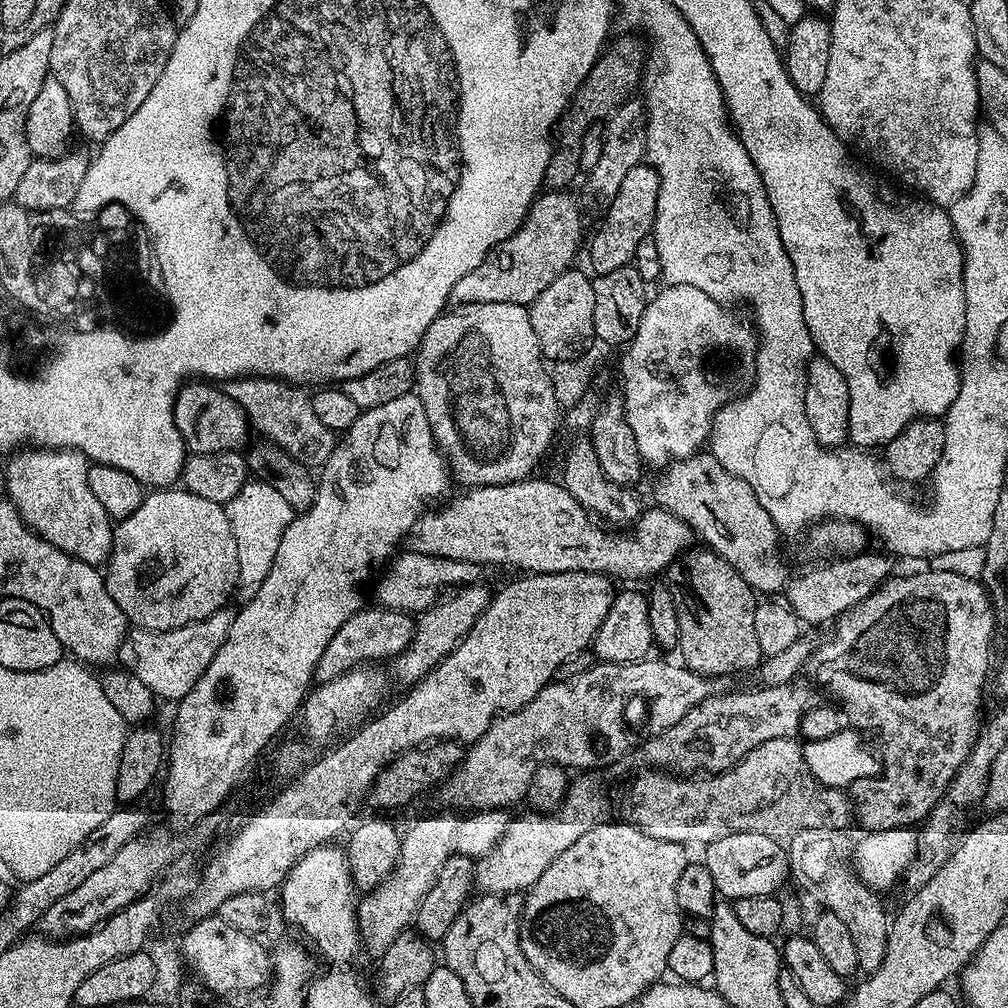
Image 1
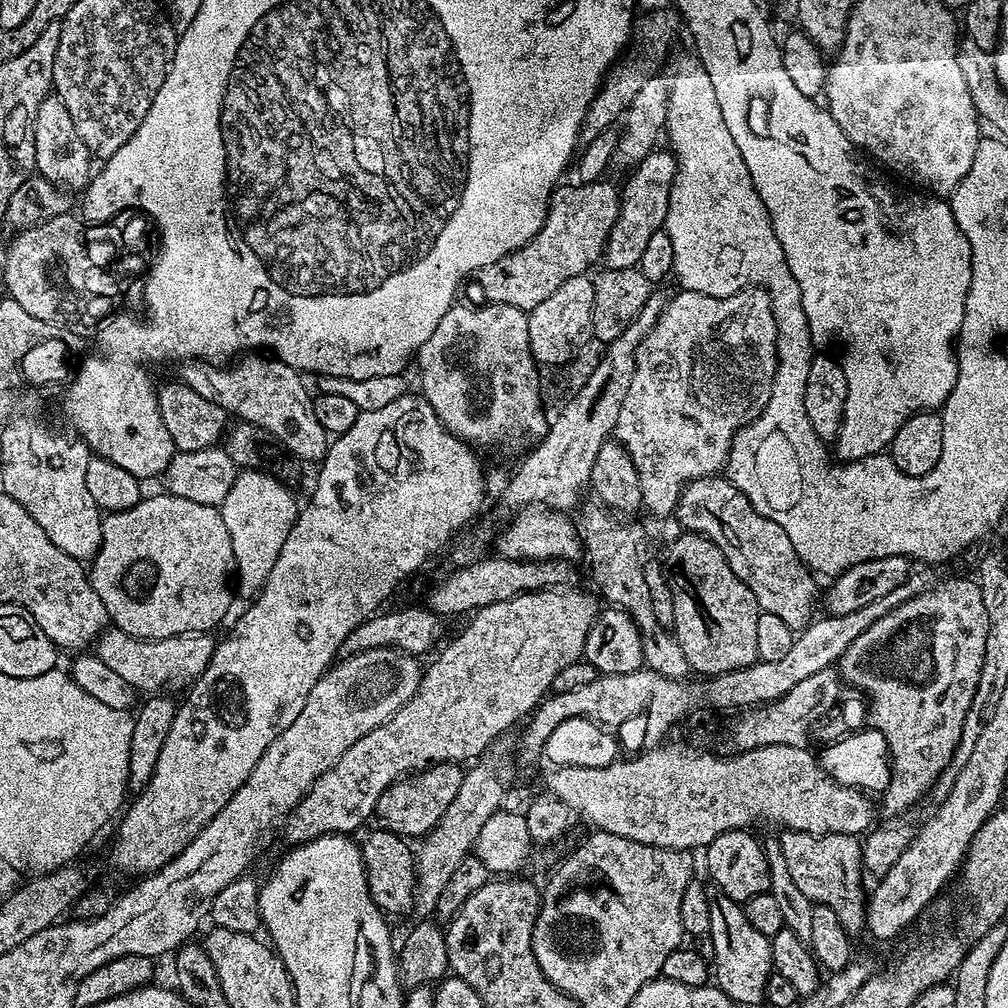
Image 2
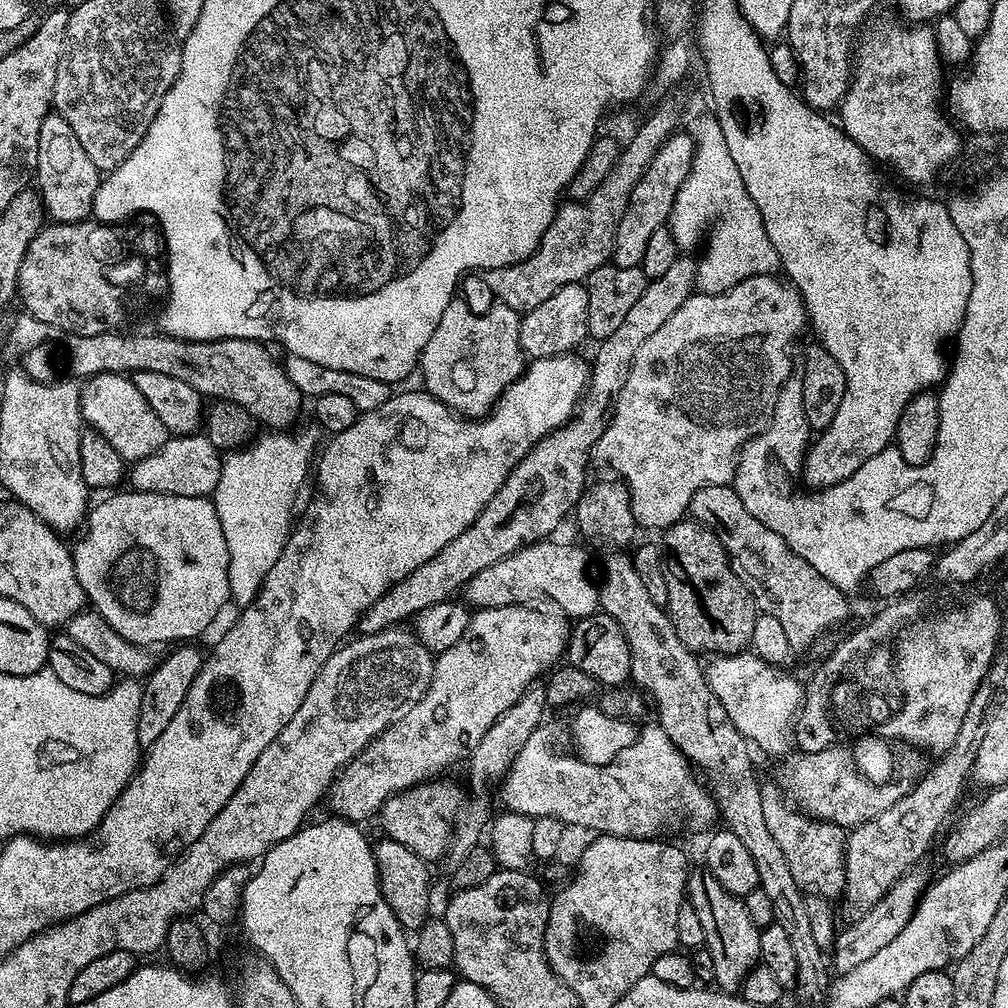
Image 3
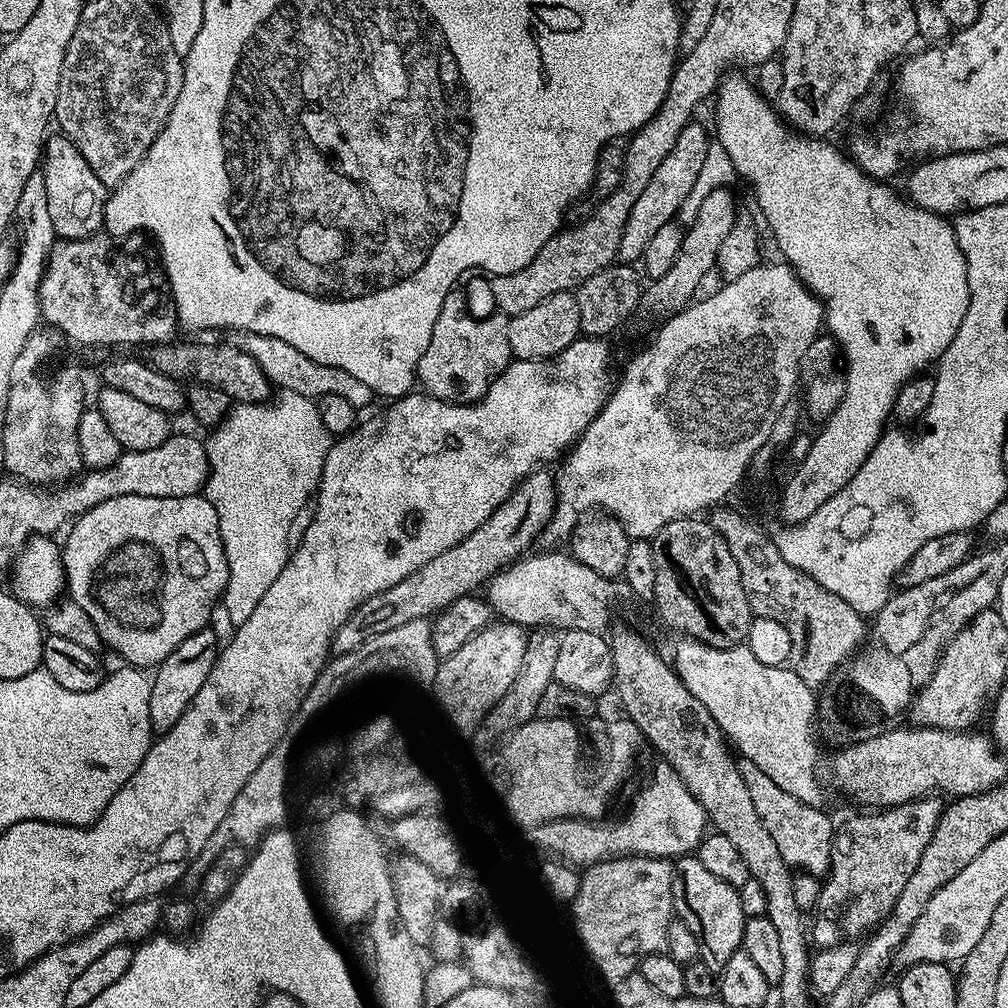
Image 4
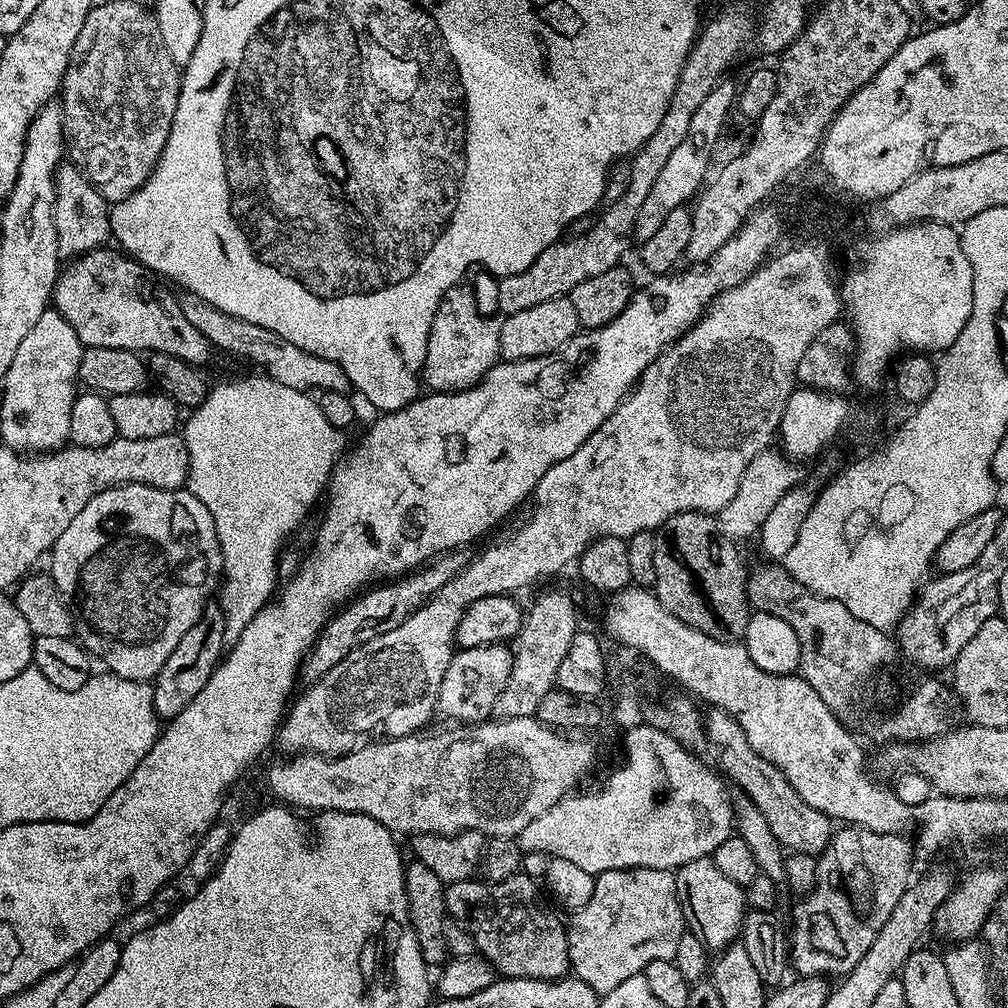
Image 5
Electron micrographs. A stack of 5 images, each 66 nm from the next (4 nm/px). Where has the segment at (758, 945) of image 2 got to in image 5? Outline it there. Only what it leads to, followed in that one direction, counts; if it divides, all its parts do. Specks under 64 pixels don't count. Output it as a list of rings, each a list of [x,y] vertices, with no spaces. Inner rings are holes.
[[[709,857],[686,862],[674,872],[676,893],[682,906],[687,931],[695,932],[710,950],[723,950],[739,937],[746,915],[746,892],[741,885],[730,882]]]

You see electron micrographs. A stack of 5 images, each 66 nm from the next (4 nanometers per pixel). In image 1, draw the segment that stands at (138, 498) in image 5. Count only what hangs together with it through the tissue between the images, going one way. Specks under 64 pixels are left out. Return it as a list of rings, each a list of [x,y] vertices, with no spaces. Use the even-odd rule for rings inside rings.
[[[180,486],[152,490],[130,518],[115,525],[112,554],[106,561],[106,583],[114,602],[137,629],[165,632],[206,619],[229,603],[228,595],[238,588],[239,577],[238,550],[230,518],[225,505],[210,502],[210,498],[198,498],[198,494]]]

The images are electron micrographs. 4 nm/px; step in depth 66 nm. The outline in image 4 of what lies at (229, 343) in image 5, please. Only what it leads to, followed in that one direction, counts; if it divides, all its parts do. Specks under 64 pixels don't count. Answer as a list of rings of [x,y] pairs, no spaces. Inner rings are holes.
[[[238,332],[235,333],[234,343],[262,366],[269,385],[276,387],[277,384],[277,389],[313,398],[326,394],[339,394],[357,410],[364,410],[364,407],[374,400],[374,393],[370,390],[370,386],[366,386],[366,382],[354,378],[354,374],[346,374],[346,370],[338,370],[334,366],[322,366],[322,362],[314,362],[314,358],[306,358],[306,354],[290,346],[290,342],[282,342],[282,338],[270,338],[266,334],[253,332]]]

